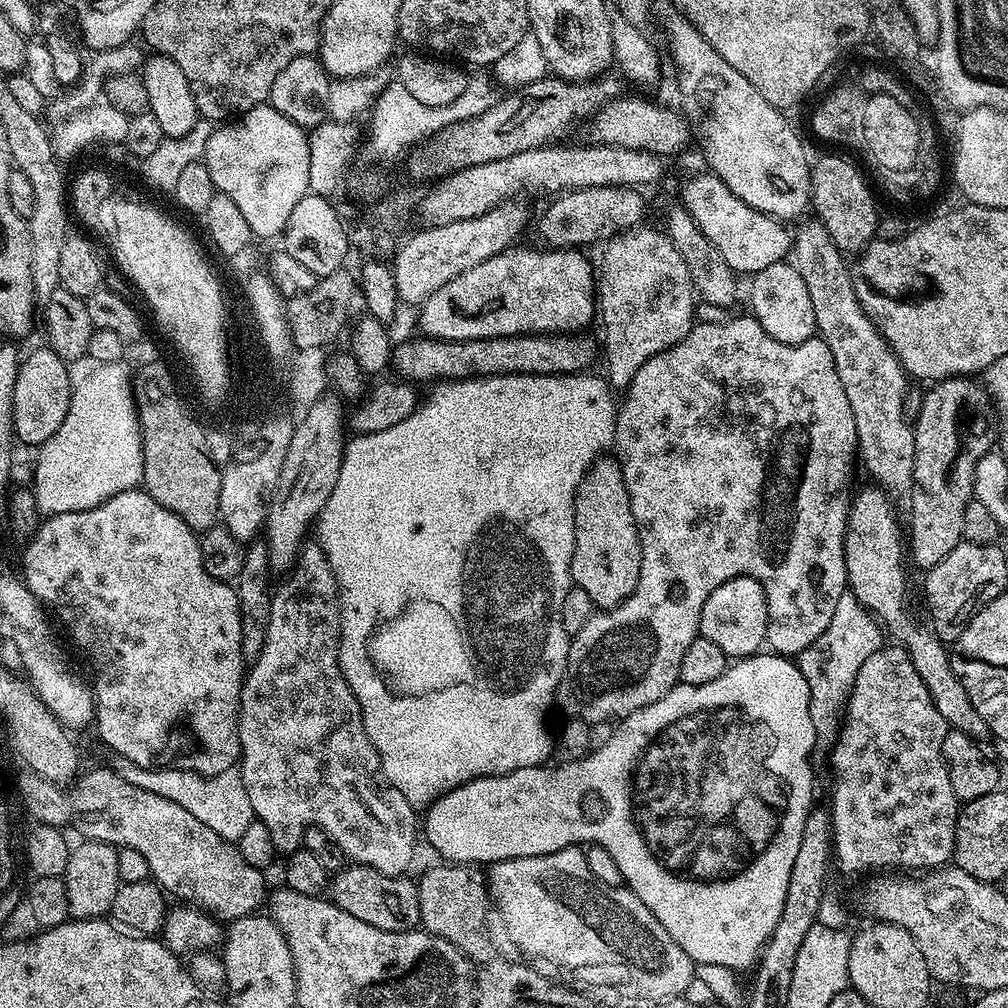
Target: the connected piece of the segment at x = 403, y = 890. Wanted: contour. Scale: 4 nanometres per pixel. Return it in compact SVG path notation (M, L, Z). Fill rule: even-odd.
M353 863L352 868L341 867L330 880L330 899L346 914L354 914L358 922L366 922L375 928L381 928L387 932L410 932L420 924L420 899L416 893L417 885L408 881L404 876L387 876L373 868L367 868L365 864Z

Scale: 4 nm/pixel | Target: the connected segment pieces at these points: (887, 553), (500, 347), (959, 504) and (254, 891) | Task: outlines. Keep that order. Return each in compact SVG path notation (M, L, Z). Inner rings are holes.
M874 486L876 488L864 488L860 493L855 493L854 499L851 501L848 510L848 529L844 531L844 561L846 562L846 574L848 575L848 588L850 589L851 595L858 598L858 602L867 608L873 616L879 618L881 621L887 622L887 620L900 620L904 616L904 599L908 596L908 576L904 573L904 556L906 560L906 544L900 541L900 524L896 521L896 512L893 501L890 499L887 492L884 491L883 487Z
M533 334L502 336L486 340L434 340L419 338L398 343L391 353L391 363L408 382L432 380L444 382L467 380L491 374L527 376L570 376L583 373L596 360L596 340L588 334Z
M953 378L933 383L920 404L920 417L914 420L916 457L912 475L914 491L910 501L910 556L916 559L920 570L942 562L942 558L960 544L963 510L968 500L973 499L975 464L983 455L993 451L998 440L997 429L988 428L988 419L994 416L994 405L987 391L974 381L972 378Z
M96 768L93 772L86 772L71 785L72 792L70 790L67 793L74 824L80 827L80 832L84 835L81 837L92 842L111 844L117 849L138 850L138 854L146 858L151 879L159 884L169 897L177 896L180 899L177 901L187 902L221 921L231 922L243 916L253 915L259 909L256 907L265 903L265 873L250 866L246 858L242 858L233 841L222 839L217 832L210 830L210 826L206 826L206 822L198 822L198 818L194 818L194 814L190 814L190 810L186 810L179 799L172 797L171 800L168 796L147 792L146 789L123 780L118 773L111 772L108 768Z

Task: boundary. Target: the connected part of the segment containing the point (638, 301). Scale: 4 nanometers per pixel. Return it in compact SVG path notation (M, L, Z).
M663 231L640 232L613 236L607 241L604 261L598 264L598 316L604 319L604 340L608 343L607 379L613 385L627 386L637 370L659 352L673 348L690 331L694 323L692 298L694 289L682 254Z

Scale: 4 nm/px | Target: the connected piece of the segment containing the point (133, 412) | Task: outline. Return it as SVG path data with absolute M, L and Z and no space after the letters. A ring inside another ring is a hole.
M104 362L72 390L72 401L62 426L48 441L39 445L40 465L36 478L48 482L48 494L39 499L45 517L63 512L96 508L114 494L141 487L144 459L140 441L140 418L132 394L132 376L120 362Z

